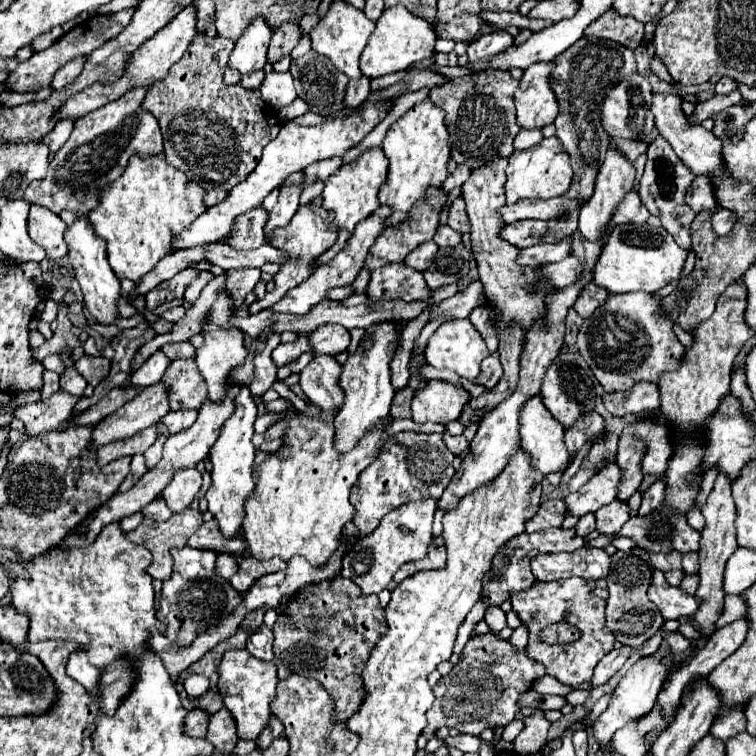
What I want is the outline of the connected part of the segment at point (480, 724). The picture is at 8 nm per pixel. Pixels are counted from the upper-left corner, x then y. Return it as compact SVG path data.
M493 630L481 636L473 636L465 644L461 660L453 666L453 670L433 686L435 702L429 708L429 722L423 730L423 736L431 740L435 730L441 726L457 728L463 734L477 736L485 728L507 726L515 720L515 714L521 712L521 696L541 676L545 676L545 666L529 658L527 648L515 648L509 640L499 638Z

